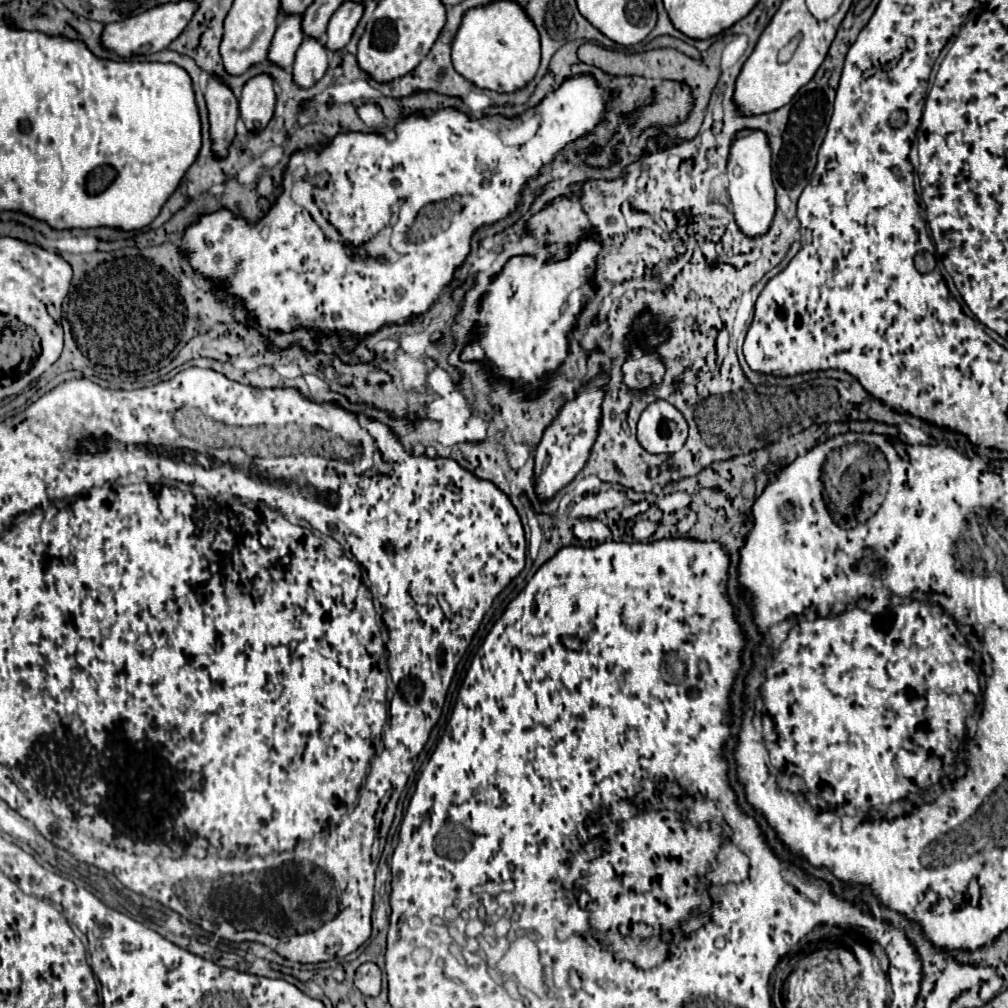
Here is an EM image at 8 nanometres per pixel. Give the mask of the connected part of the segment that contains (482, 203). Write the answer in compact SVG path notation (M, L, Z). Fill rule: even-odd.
M580 74L564 80L560 88L552 90L538 104L542 112L542 126L536 108L528 108L526 112L512 118L506 118L504 114L482 116L480 122L456 108L442 108L430 114L416 110L402 118L394 126L394 140L386 140L386 136L378 132L336 134L326 144L296 150L288 164L304 164L308 170L328 170L326 184L322 188L316 186L312 194L316 206L320 206L322 216L336 228L340 236L338 240L328 238L312 220L308 210L302 206L286 204L280 208L280 220L274 220L266 240L254 234L254 240L240 242L240 218L234 216L228 208L220 208L216 212L202 214L196 224L190 224L188 232L184 232L180 238L178 248L184 252L184 256L188 256L192 270L200 272L200 276L206 280L212 280L216 288L224 288L224 292L228 292L228 296L232 296L236 304L248 312L246 320L254 322L260 330L292 332L298 328L308 328L316 332L316 344L320 344L330 334L338 334L342 348L346 352L354 352L362 340L382 330L384 326L410 324L414 316L428 312L440 300L442 290L454 282L454 272L468 258L474 232L480 226L492 226L518 210L522 206L522 190L526 182L538 178L542 168L554 162L554 158L568 144L588 136L598 124L602 124L612 98L614 92L602 88L592 74ZM436 202L444 202L444 206L450 208L446 210L448 218L442 216L442 230L424 230L418 242L408 240L408 230L414 226L420 210ZM382 228L390 228L392 234L392 260L384 256L374 260L364 248ZM346 244L352 244L360 250L358 260L348 256Z

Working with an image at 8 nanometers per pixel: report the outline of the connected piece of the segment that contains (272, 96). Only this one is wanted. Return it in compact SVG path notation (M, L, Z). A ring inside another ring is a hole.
M268 74L252 76L240 96L240 118L244 120L248 130L262 130L276 106L276 92L274 92L274 80Z

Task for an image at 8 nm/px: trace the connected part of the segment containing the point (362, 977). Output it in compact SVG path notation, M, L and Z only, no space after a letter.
M366 962L356 970L356 988L364 996L378 996L382 988L382 972L374 962Z

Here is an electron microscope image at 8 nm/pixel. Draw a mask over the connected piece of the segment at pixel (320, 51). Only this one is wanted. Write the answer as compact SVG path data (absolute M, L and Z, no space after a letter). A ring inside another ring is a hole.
M304 38L294 60L294 82L300 88L314 86L328 68L328 48L318 38Z

